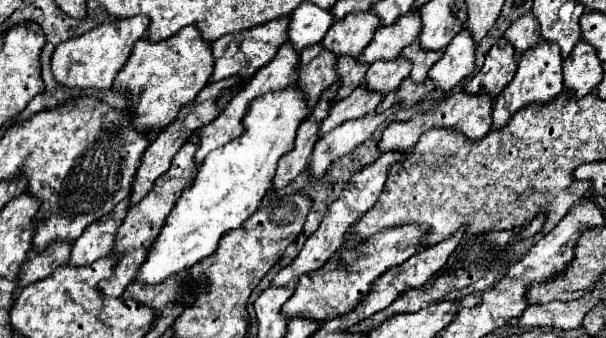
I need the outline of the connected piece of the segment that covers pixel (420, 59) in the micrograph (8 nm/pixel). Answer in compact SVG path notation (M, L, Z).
M418 40L412 42L410 46L406 46L406 48L402 50L402 56L412 62L412 70L410 70L410 76L408 76L408 78L410 78L412 82L424 82L428 70L434 66L436 60L442 58L442 54L444 54L442 50L440 50L440 52L424 52L424 50L420 50Z

